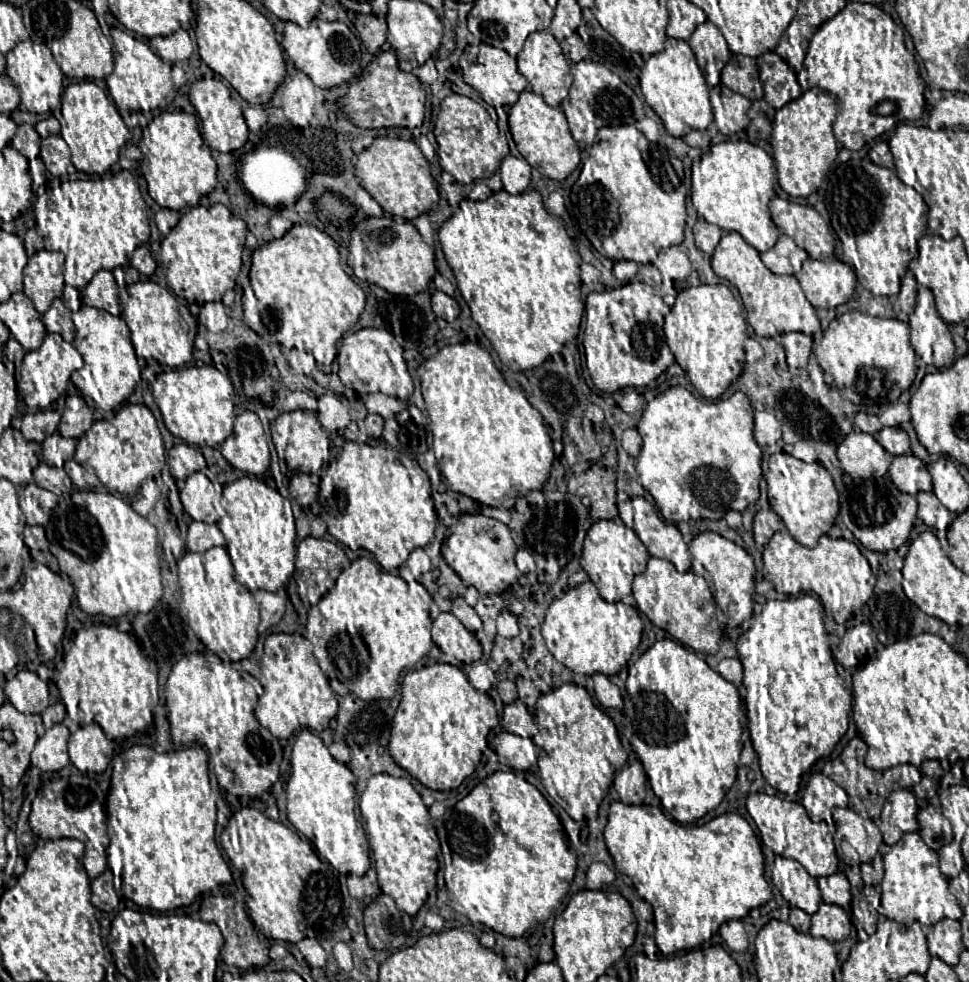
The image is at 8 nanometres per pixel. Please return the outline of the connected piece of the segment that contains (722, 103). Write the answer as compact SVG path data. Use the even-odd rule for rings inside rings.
M718 85L711 88L710 102L714 123L720 133L729 136L747 128L747 124L749 124L747 110L751 106L751 102L747 98L727 90L723 85Z

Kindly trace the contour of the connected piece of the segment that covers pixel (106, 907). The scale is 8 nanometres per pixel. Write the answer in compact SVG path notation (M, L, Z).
M106 869L99 878L91 882L91 902L95 908L103 912L115 910L120 903L120 898L113 887L113 874L110 869Z

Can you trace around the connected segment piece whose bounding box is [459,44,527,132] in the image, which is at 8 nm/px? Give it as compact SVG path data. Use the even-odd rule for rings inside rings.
M481 44L479 46L479 52L477 52L477 58L471 58L469 52L465 52L461 56L461 60L459 60L459 66L463 70L463 80L469 86L473 86L481 94L481 98L497 110L499 120L505 122L505 124L499 124L499 128L505 132L507 130L507 114L509 114L511 106L517 102L519 94L527 88L527 80L519 74L515 58L511 58L505 50L499 50L499 48Z

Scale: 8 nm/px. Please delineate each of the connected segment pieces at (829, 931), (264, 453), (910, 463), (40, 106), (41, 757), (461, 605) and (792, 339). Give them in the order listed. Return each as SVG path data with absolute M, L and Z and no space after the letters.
M821 904L811 920L811 934L821 936L829 942L843 942L849 938L851 918L841 906Z
M243 412L235 418L233 434L221 444L221 454L231 466L247 474L259 476L269 468L269 444L255 412Z
M903 454L899 458L893 458L889 466L889 476L893 484L903 490L905 494L915 496L917 492L929 492L931 490L931 476L925 468L925 464L913 456L913 454Z
M31 40L19 42L15 50L7 54L7 76L13 80L20 94L20 107L27 112L45 114L61 105L61 92L63 92L63 72L55 62L51 50L45 46L43 50L35 48Z
M63 724L49 728L35 744L31 752L31 766L37 766L41 772L57 772L69 764L67 754L69 730Z
M457 596L457 598L453 600L453 608L451 608L451 612L461 620L461 624L463 624L467 630L477 632L477 630L483 628L483 626L481 626L481 618L479 618L477 612L465 602L465 598Z
M789 332L781 336L781 344L787 354L787 364L789 368L805 368L809 354L811 354L811 336L801 334L801 332Z

